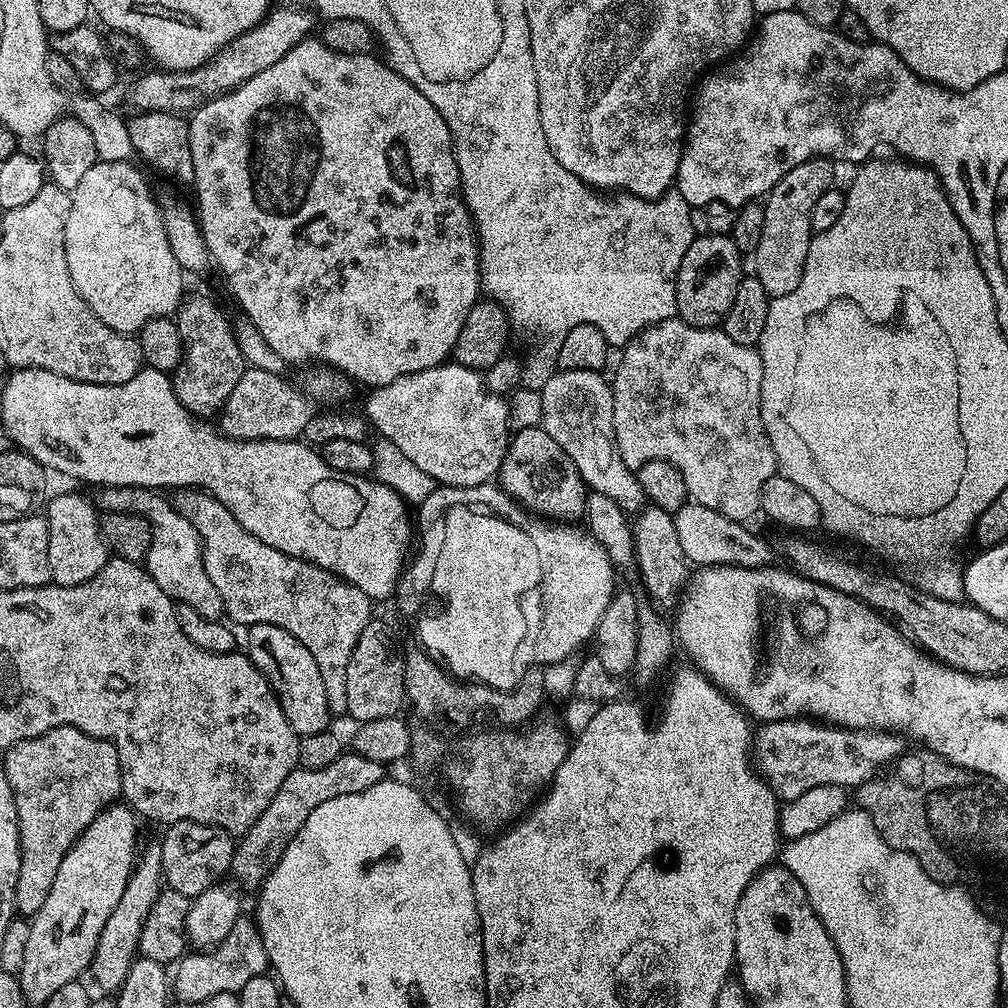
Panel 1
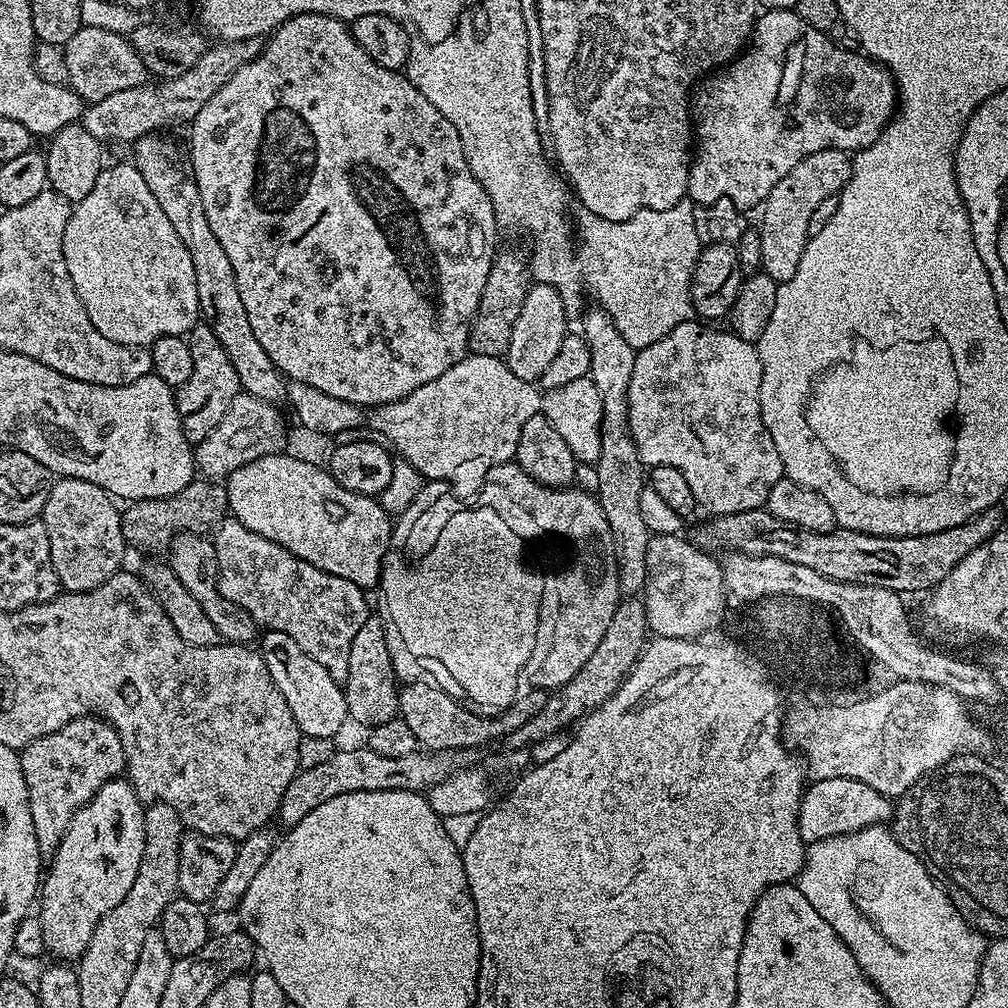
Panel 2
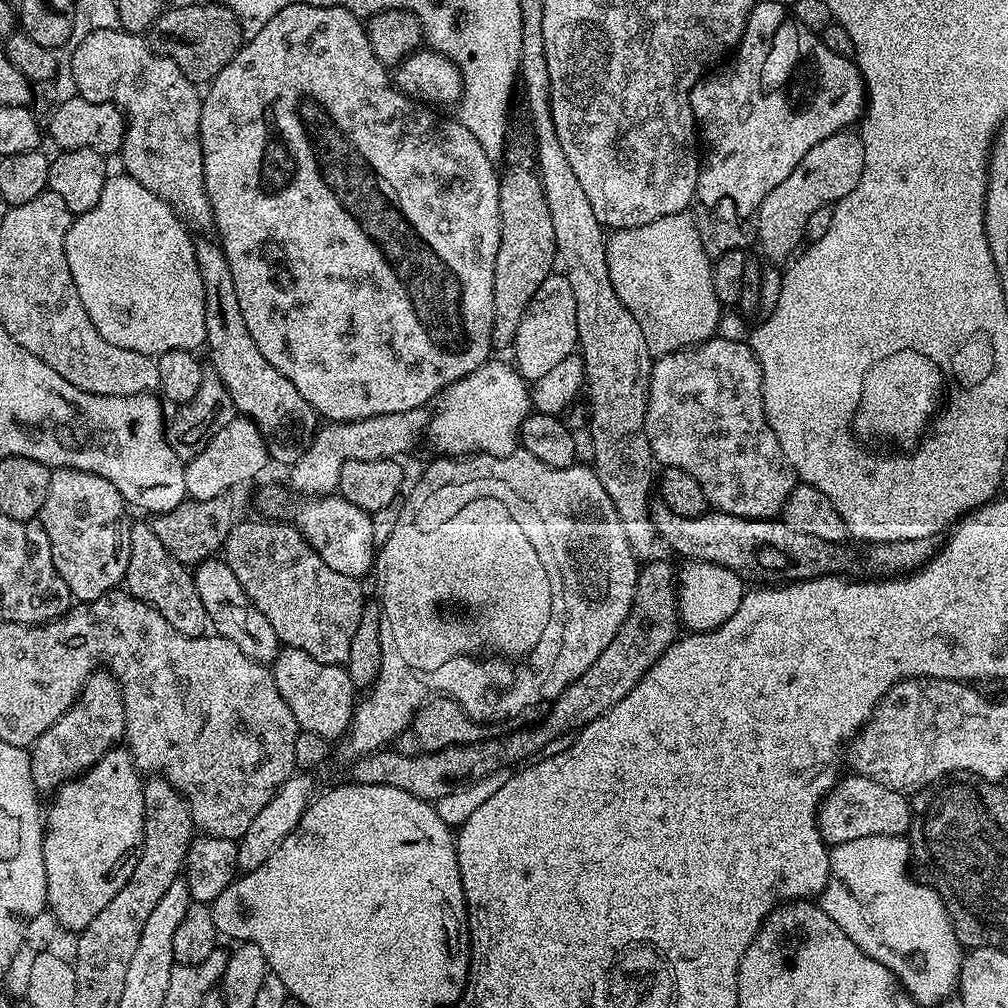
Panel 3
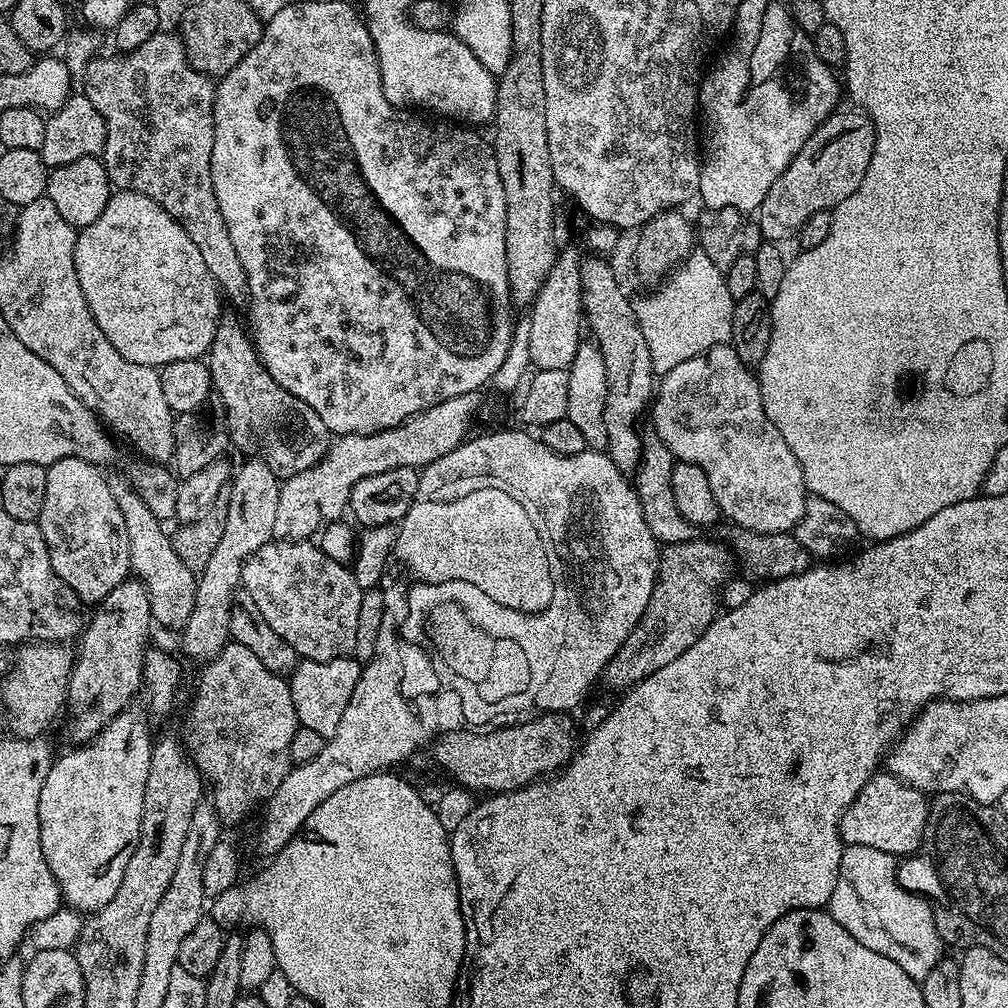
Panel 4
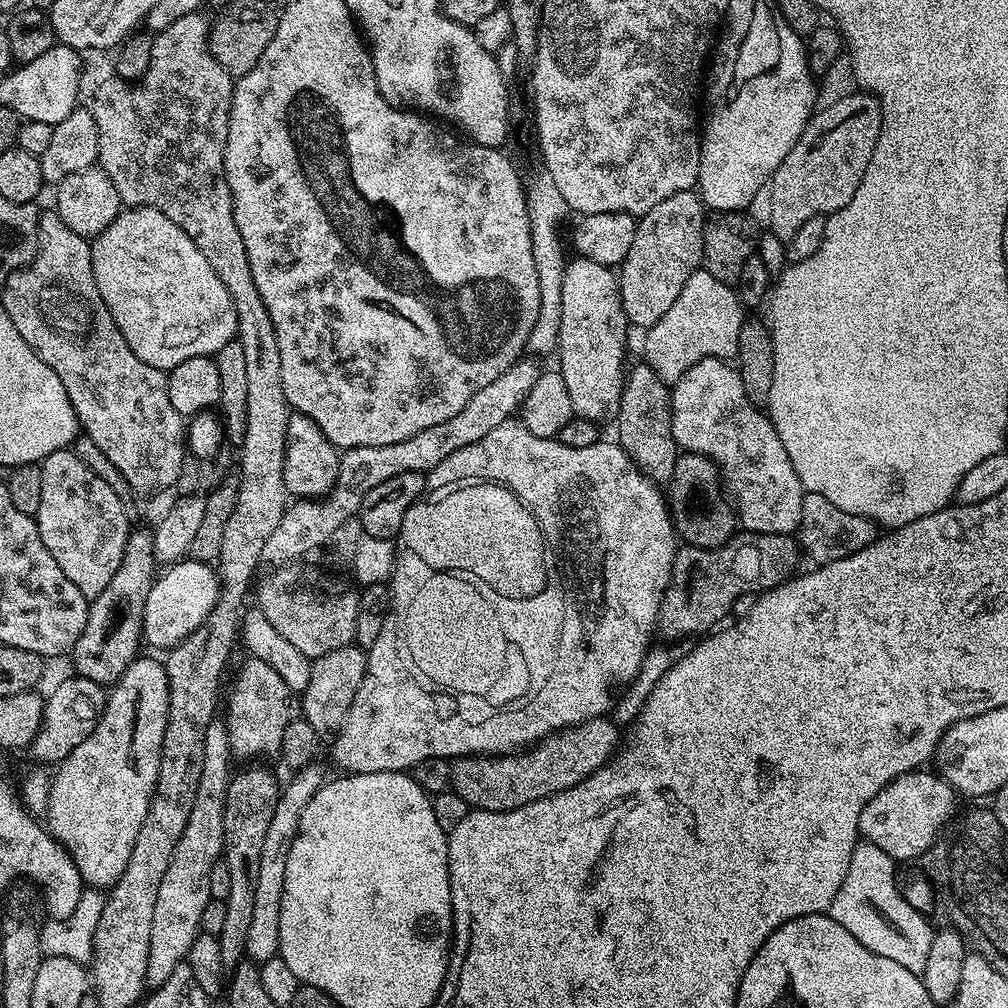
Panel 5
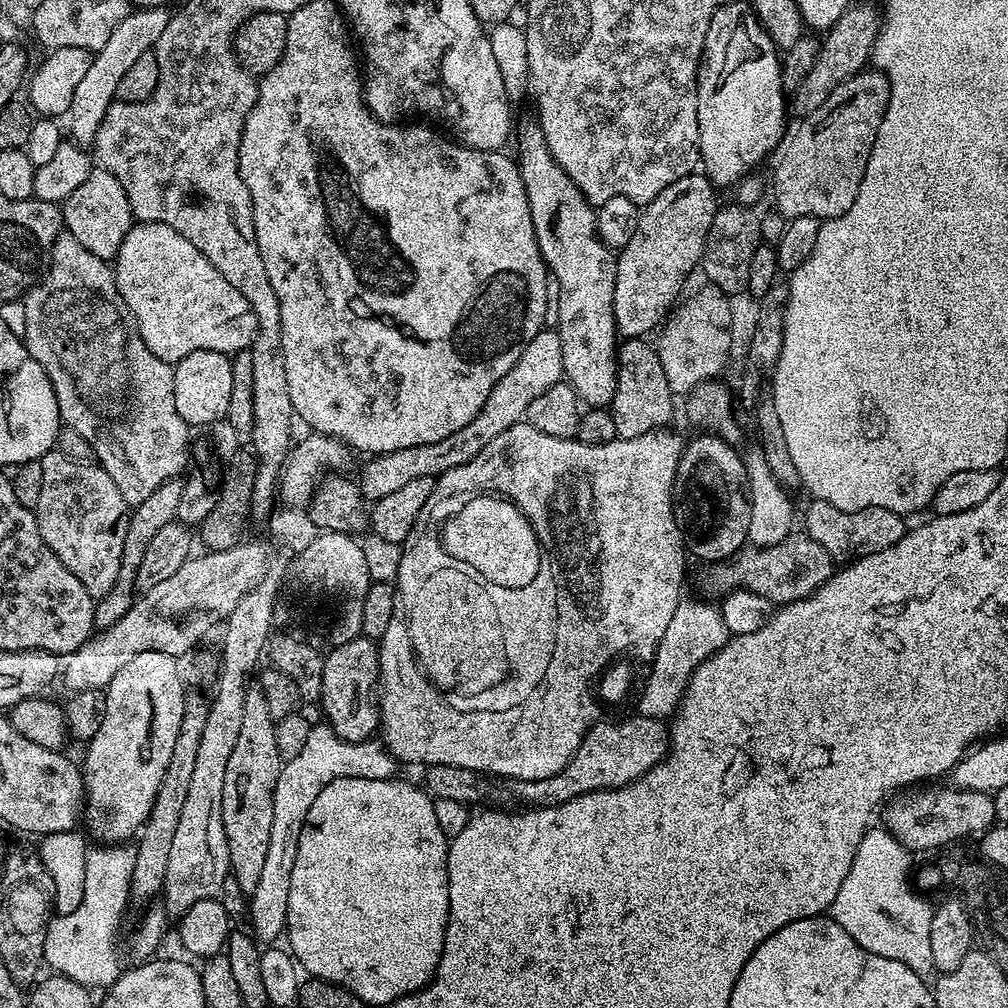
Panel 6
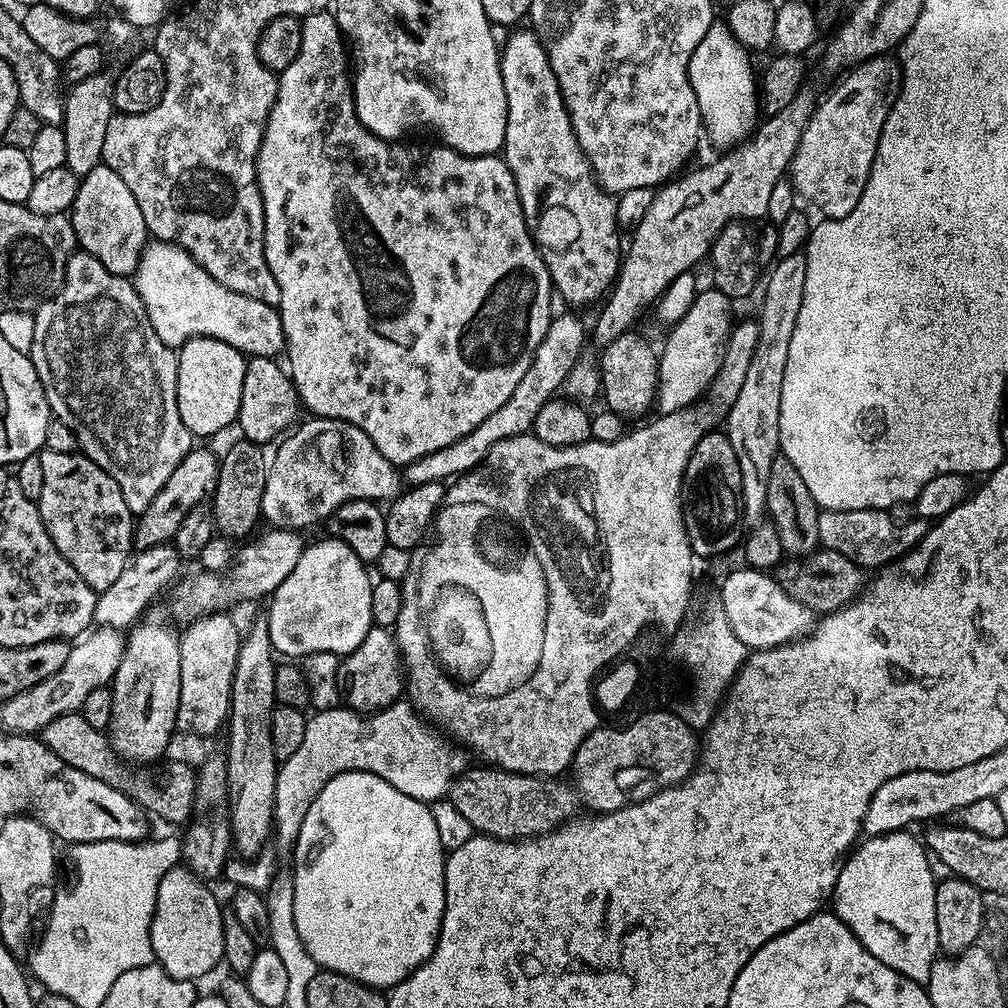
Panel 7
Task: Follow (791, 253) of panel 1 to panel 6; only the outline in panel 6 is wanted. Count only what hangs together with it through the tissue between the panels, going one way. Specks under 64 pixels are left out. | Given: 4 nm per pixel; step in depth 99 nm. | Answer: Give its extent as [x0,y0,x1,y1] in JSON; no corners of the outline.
[770,70,889,222]

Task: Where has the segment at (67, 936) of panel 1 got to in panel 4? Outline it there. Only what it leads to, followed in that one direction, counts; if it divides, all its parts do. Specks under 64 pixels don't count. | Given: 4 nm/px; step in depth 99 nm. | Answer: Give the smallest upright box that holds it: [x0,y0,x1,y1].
[38,706,154,914]

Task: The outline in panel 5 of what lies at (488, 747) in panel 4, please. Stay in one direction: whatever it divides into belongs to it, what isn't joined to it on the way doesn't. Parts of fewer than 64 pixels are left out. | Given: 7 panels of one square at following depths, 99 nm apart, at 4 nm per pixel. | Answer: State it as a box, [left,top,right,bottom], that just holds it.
[451,716,622,812]

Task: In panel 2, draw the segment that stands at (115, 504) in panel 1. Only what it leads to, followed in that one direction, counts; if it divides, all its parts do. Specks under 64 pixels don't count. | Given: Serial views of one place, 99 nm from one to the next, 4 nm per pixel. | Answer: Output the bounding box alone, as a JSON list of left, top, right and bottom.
[170,532,258,645]

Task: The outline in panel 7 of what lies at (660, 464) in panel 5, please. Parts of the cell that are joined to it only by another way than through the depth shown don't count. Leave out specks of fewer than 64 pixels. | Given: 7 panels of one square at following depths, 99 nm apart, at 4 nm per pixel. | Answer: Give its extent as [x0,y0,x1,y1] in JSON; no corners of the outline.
[598,330,660,418]

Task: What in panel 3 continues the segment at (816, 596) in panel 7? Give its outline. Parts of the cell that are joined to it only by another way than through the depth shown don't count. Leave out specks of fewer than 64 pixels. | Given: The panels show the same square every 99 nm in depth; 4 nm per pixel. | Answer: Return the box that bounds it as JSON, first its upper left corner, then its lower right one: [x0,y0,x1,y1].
[351,558,681,802]

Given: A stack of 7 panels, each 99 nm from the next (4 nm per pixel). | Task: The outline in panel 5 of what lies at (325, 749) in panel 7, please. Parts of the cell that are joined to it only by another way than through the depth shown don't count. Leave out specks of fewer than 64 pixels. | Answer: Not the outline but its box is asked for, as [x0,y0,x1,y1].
[246,767,326,962]

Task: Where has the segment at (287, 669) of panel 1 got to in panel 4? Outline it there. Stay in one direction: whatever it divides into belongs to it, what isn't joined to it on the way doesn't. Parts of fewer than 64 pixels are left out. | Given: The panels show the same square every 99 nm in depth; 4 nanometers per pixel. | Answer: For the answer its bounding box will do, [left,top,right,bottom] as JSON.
[288,656,361,738]

